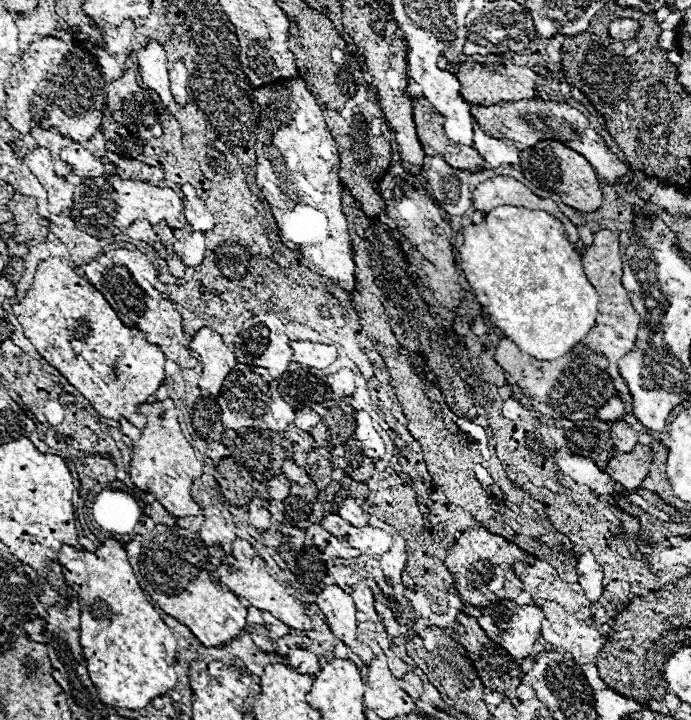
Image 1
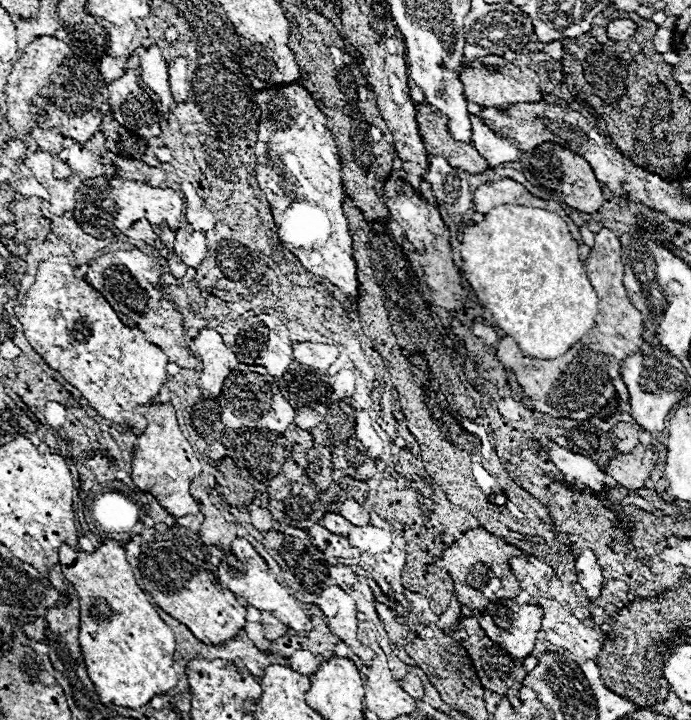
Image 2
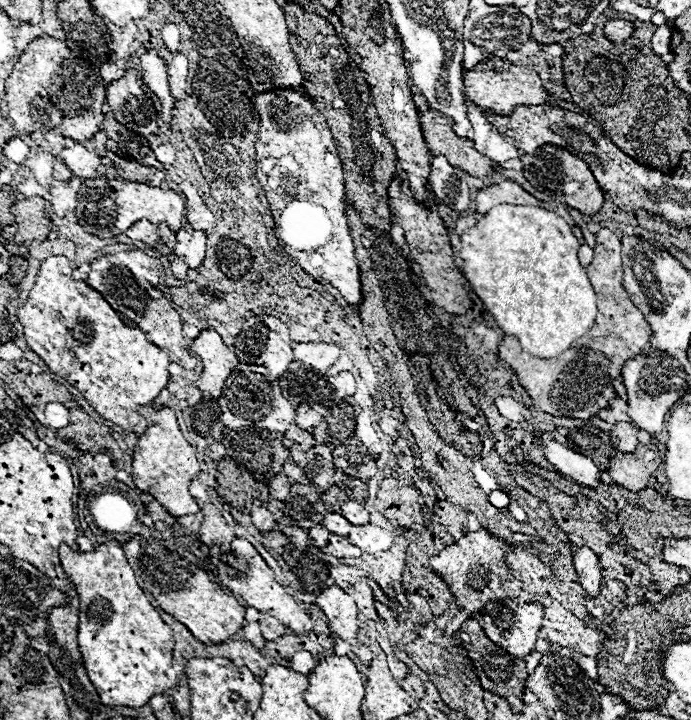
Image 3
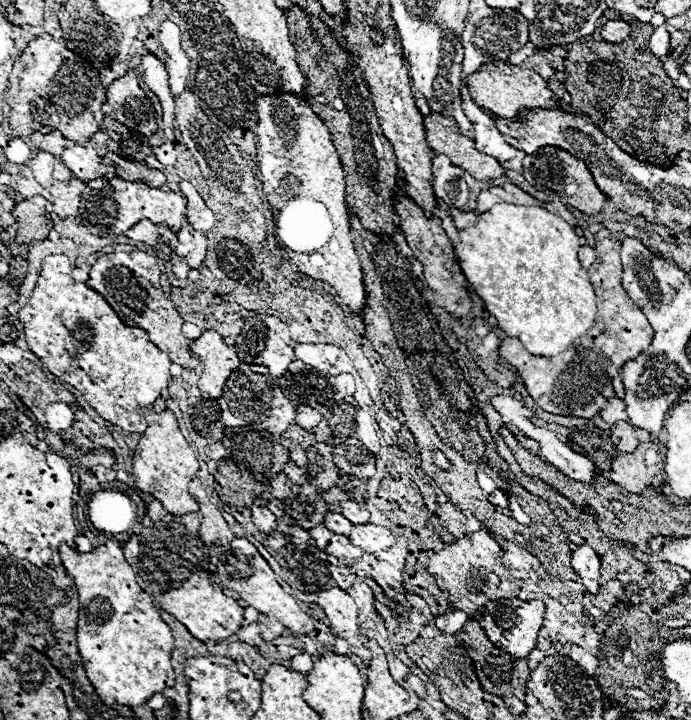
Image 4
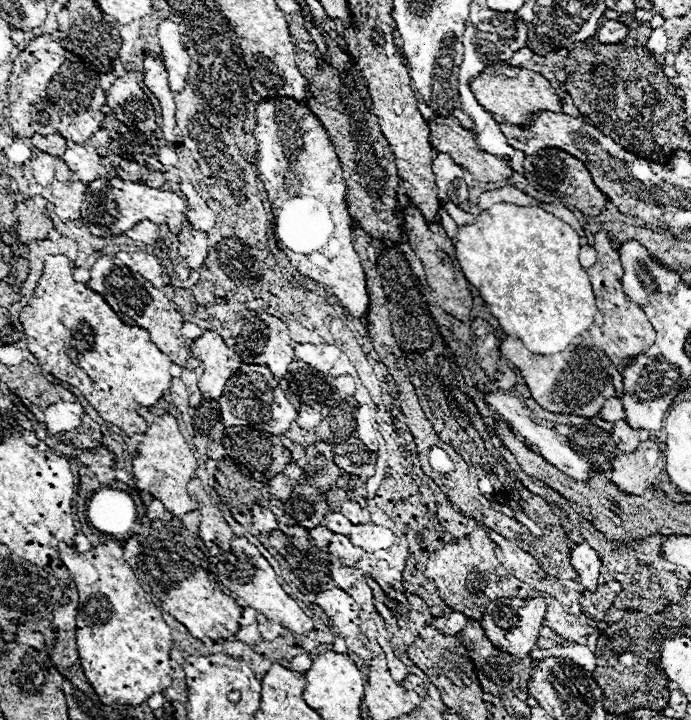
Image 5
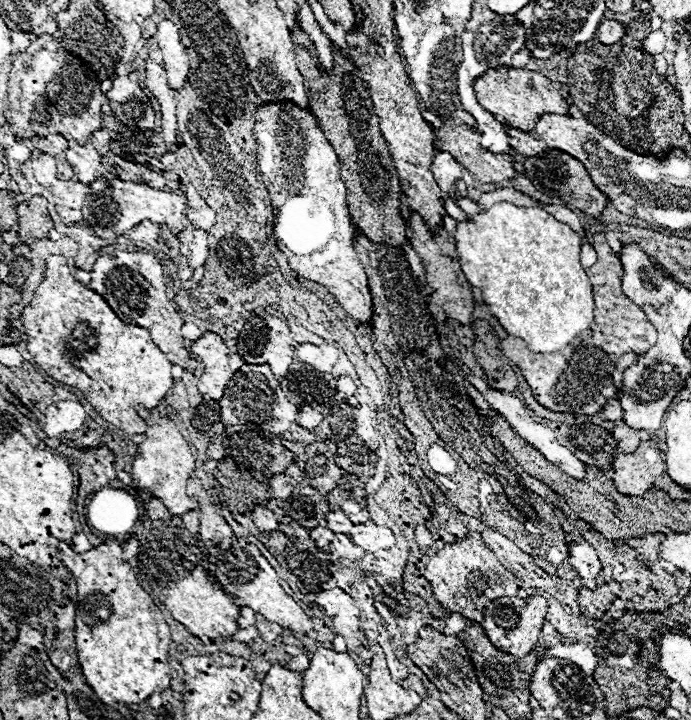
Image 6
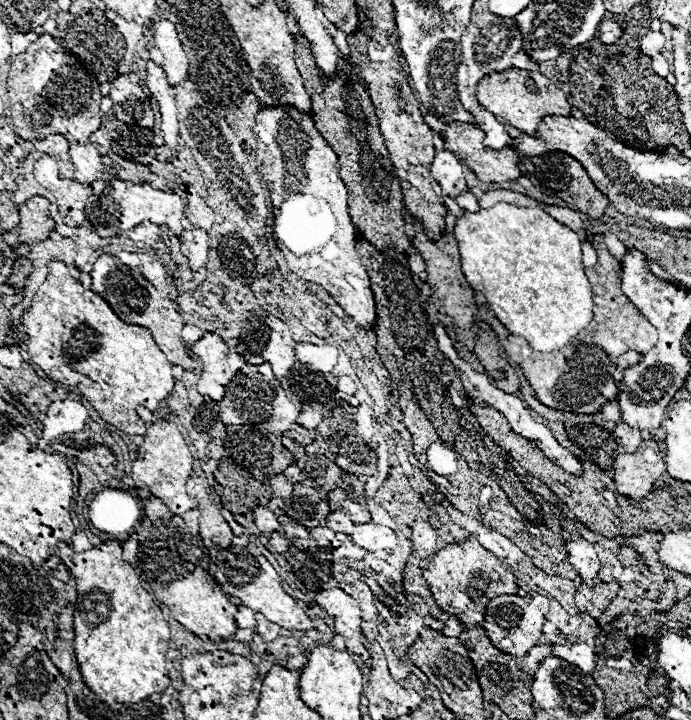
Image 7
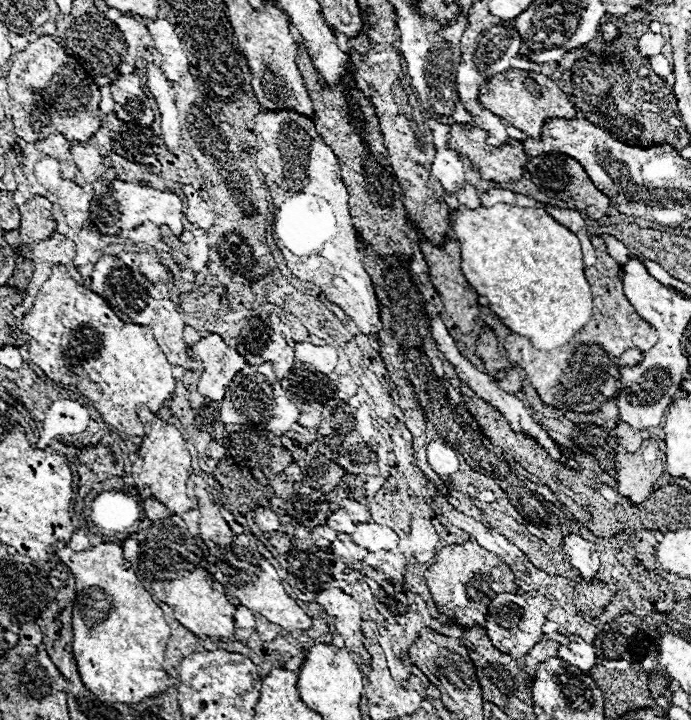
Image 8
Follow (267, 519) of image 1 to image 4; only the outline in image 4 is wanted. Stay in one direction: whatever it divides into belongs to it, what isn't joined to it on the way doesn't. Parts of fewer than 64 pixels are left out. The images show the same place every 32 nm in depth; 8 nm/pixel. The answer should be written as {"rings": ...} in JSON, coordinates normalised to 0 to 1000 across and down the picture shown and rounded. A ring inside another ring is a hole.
{"rings":[[[365,703],[365,725],[376,739],[394,739],[399,736],[399,717],[379,703]]]}

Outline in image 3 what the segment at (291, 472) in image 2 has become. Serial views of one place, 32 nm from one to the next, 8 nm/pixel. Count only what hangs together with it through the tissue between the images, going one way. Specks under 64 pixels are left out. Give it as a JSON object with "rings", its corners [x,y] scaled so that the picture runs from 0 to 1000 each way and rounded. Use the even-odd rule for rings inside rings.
{"rings":[[[417,639],[414,644],[411,644],[411,653],[408,653],[423,669],[431,669],[431,672],[446,672],[446,664],[443,664],[443,658],[440,658],[440,653],[434,650],[434,647],[428,647],[423,639]]]}

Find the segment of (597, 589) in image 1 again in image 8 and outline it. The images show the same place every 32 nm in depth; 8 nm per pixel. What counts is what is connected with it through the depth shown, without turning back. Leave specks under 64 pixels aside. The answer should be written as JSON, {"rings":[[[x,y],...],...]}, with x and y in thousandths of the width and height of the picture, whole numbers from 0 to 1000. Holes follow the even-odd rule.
{"rings":[[[816,742],[813,750],[816,750],[816,767],[825,775],[825,783],[839,794],[845,806],[857,808],[857,803],[868,789],[868,778],[860,756],[834,742]]]}

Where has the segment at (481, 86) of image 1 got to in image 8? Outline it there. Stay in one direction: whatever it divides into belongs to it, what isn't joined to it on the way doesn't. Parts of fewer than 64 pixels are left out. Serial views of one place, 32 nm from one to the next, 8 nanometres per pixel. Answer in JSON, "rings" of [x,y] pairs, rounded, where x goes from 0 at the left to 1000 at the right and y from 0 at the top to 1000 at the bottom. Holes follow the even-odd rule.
{"rings":[[[732,97],[718,103],[706,117],[695,122],[695,142],[718,161],[729,164],[738,175],[761,183],[767,192],[781,192],[784,172],[793,164],[831,164],[834,150],[822,133],[787,103],[761,97]]]}

